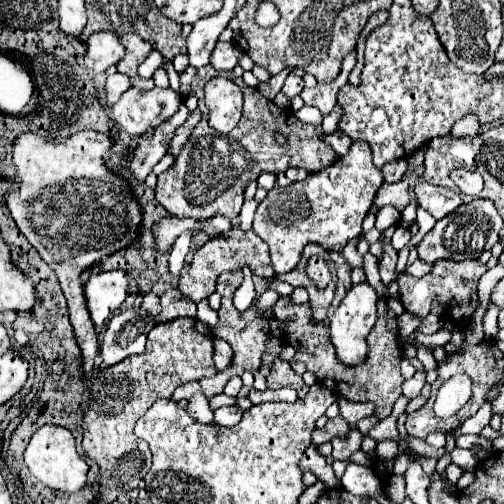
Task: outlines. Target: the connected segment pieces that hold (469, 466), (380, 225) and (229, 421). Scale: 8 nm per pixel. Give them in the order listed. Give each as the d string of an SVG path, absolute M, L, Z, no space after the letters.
M456 446L451 452L451 459L464 471L474 471L477 466L477 461L469 449L461 449Z
M391 205L381 207L381 209L377 211L377 223L375 223L375 227L377 227L379 231L385 231L387 227L395 225L395 223L399 221L399 217L401 217L401 213L399 213L397 209L393 209Z
M233 405L233 407L219 407L215 411L215 423L217 425L225 425L225 427L233 427L235 423L241 421L241 415L243 415L243 409L239 409L237 405Z

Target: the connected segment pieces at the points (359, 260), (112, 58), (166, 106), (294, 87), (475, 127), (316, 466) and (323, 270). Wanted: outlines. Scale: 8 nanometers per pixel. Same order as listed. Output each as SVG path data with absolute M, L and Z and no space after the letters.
M361 234L359 237L352 239L343 247L343 257L351 263L351 267L363 267L363 255L357 253L356 244L363 237Z
M115 31L93 33L87 39L85 65L93 73L105 73L109 67L117 65L123 59L123 55L125 55L125 47Z
M131 87L119 103L111 107L113 119L117 125L133 137L145 135L149 129L155 129L179 109L181 97L171 87L169 89L142 90Z
M291 73L289 77L287 77L287 81L285 81L285 87L283 87L283 93L291 99L291 97L295 97L295 95L299 95L301 91L303 91L303 87L305 87L305 83L303 83L303 79L299 77L299 75L295 75L295 73Z
M471 113L471 115L465 115L465 119L459 119L459 123L455 123L455 127L451 129L451 133L455 137L459 135L475 135L479 131L479 119Z
M311 445L311 447L303 453L303 457L301 457L301 461L299 461L299 467L301 467L303 471L315 473L317 479L323 481L327 487L337 487L337 485L339 485L339 481L337 481L335 475L333 475L331 465L329 465L329 463L325 461L325 457L319 453L317 445Z
M309 261L309 265L307 265L307 275L315 281L315 285L317 285L319 289L327 287L327 283L331 281L329 269L327 269L327 263L325 263L325 261Z

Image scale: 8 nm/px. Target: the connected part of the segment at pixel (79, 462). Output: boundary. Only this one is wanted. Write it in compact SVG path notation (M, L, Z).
M43 425L41 429L37 429L33 433L33 437L25 449L25 465L43 485L57 489L57 491L77 493L87 483L89 465L75 451L75 437L71 435L71 431L65 427L59 427L59 425Z

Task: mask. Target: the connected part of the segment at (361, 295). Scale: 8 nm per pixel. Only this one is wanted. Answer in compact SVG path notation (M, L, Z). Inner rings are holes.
M369 283L353 285L349 289L349 293L343 297L343 301L339 303L339 307L329 323L329 337L335 347L335 355L337 355L339 363L343 363L345 367L355 367L367 359L367 351L369 351L367 335L373 329L375 319L377 319L377 293L375 293L375 289Z

